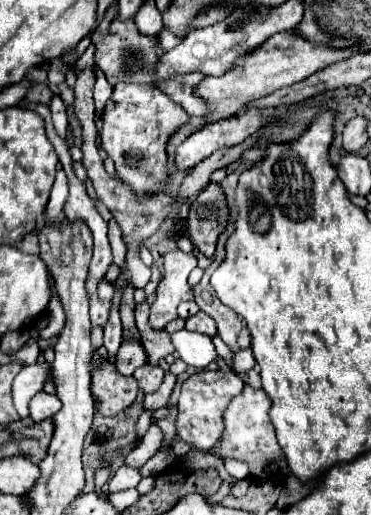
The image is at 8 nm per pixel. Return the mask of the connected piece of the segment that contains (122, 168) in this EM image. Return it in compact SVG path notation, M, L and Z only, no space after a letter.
M118 84L114 86L112 98L106 102L102 112L102 146L114 160L116 172L136 194L164 192L168 174L168 140L180 126L190 120L186 110L176 102L170 102L168 94L162 94L156 86L142 84Z

